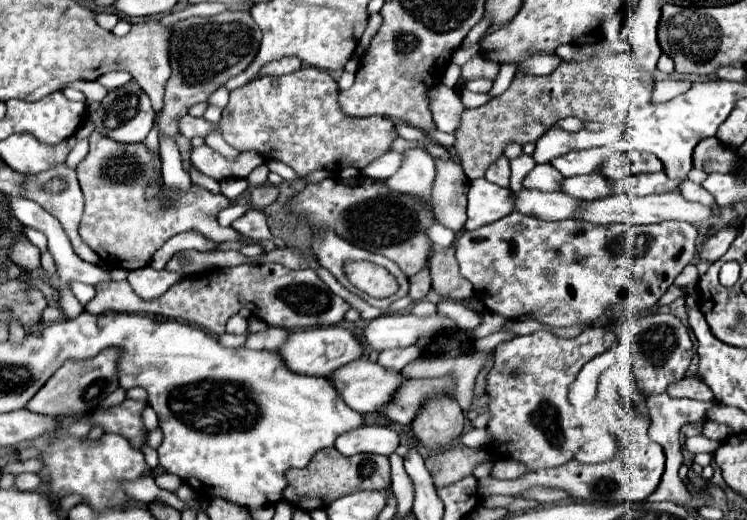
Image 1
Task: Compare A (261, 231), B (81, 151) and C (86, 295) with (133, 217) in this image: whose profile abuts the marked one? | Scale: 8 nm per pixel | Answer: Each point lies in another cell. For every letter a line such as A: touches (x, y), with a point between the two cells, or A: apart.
A: touches (241, 233)
B: touches (85, 155)
C: apart

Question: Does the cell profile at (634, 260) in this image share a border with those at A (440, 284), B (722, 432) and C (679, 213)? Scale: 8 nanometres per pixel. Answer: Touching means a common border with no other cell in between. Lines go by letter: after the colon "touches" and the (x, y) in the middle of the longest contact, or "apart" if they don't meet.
A: touches (460, 270)
B: apart
C: touches (637, 224)

